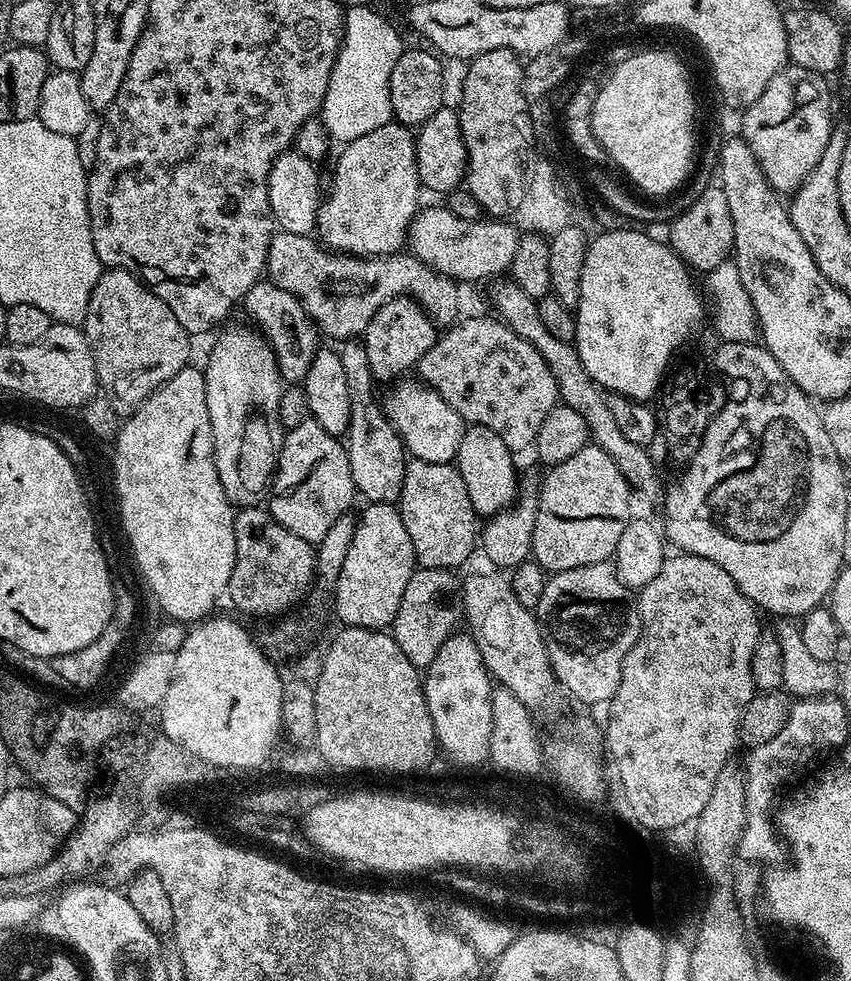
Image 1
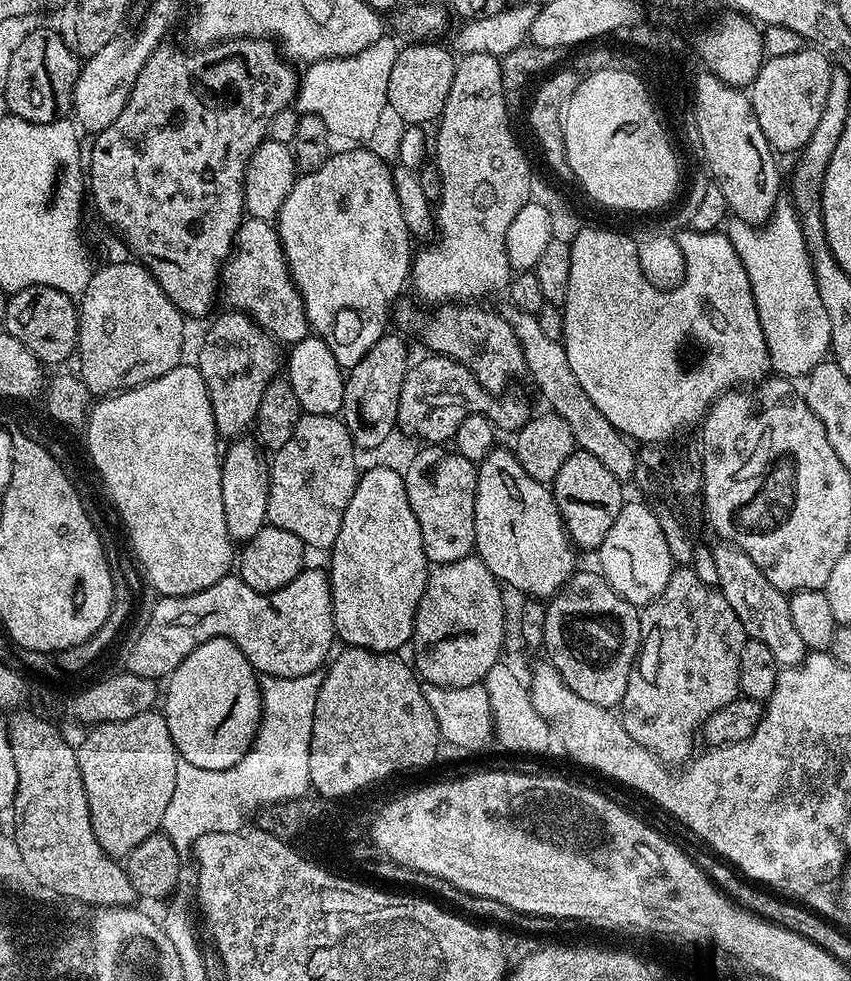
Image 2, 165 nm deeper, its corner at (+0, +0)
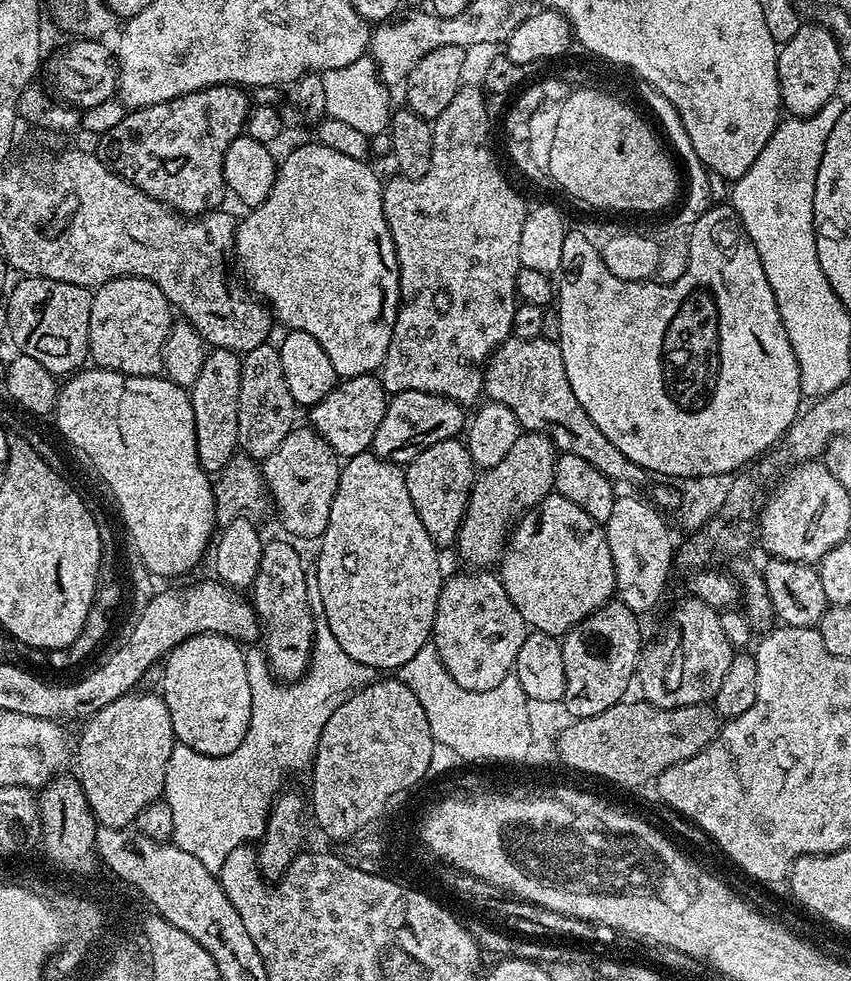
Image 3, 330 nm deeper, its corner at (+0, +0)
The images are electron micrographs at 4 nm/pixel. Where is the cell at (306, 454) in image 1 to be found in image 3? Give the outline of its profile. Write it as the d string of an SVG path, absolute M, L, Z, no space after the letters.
M296 426L278 450L262 461L262 475L271 503L280 511L287 535L315 541L330 522L330 506L340 481L341 457L311 427Z

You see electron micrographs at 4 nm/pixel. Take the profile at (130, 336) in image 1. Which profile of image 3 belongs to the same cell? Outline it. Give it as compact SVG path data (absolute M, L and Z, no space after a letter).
M123 276L106 282L92 292L88 339L91 363L97 368L105 368L107 372L120 372L123 376L159 376L164 371L164 347L173 323L174 309L154 282L137 276Z

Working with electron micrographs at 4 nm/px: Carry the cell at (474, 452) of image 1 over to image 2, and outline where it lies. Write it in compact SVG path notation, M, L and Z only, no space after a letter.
M493 446L478 462L476 469L476 497L474 498L475 555L491 570L501 585L517 588L528 598L551 598L563 589L577 571L576 552L564 519L552 497L549 485L540 484L518 462L511 447Z

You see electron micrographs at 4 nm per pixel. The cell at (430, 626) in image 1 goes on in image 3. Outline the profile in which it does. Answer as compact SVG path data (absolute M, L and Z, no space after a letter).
M464 570L452 576L440 585L440 597L436 607L436 621L432 627L431 643L440 656L442 666L466 690L485 692L497 688L507 676L513 675L518 650L522 650L522 642L526 642L530 631L528 623L518 614L518 606L506 594L504 584L499 575L492 570Z

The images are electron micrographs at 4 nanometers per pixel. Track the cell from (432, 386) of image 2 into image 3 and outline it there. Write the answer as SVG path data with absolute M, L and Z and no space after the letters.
M422 390L397 392L389 399L386 414L382 414L382 423L374 434L370 451L380 460L406 466L419 452L434 446L434 442L459 437L466 428L464 412L461 405L445 396L435 396Z

